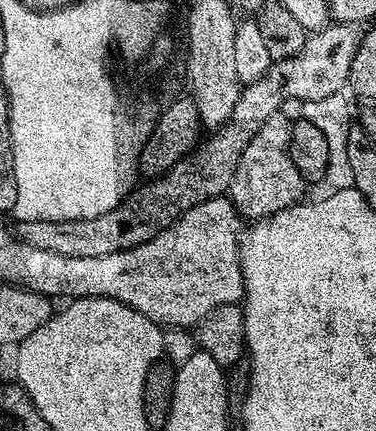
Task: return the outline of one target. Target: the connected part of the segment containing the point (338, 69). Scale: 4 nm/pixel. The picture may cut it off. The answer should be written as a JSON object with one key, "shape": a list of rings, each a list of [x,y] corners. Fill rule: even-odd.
{"shape":[[[334,22],[333,24],[328,24],[322,30],[313,31],[307,37],[305,44],[303,47],[300,48],[300,52],[298,55],[292,56],[290,59],[280,59],[278,61],[273,61],[266,72],[258,80],[252,83],[248,83],[243,85],[242,91],[240,92],[240,100],[236,100],[236,108],[232,108],[232,116],[228,116],[228,120],[217,130],[213,131],[209,135],[210,139],[206,139],[199,143],[197,149],[193,151],[189,156],[181,158],[181,160],[175,164],[168,172],[164,172],[163,174],[159,174],[157,176],[151,177],[149,180],[146,180],[146,183],[135,185],[134,189],[127,194],[126,199],[120,204],[116,204],[116,208],[112,208],[108,212],[104,212],[104,216],[96,216],[95,218],[89,218],[88,220],[72,220],[71,222],[43,222],[41,223],[40,228],[37,225],[30,224],[25,227],[26,234],[24,234],[25,241],[31,244],[40,244],[43,246],[45,250],[55,250],[56,252],[60,252],[61,254],[81,254],[83,253],[84,246],[81,246],[80,243],[77,242],[76,239],[73,238],[70,234],[95,234],[98,239],[95,240],[93,249],[95,251],[110,254],[113,250],[126,250],[129,246],[136,245],[139,246],[140,244],[144,244],[148,240],[152,240],[157,234],[161,232],[164,228],[168,228],[171,226],[173,222],[176,221],[177,218],[181,216],[185,210],[188,208],[192,208],[196,204],[200,204],[204,200],[208,200],[209,198],[220,198],[230,193],[230,185],[232,184],[232,176],[236,176],[236,168],[240,164],[240,156],[244,156],[244,148],[248,148],[248,144],[252,144],[252,136],[256,136],[256,132],[260,132],[260,128],[264,128],[264,124],[268,120],[268,116],[272,116],[273,114],[279,113],[283,104],[288,100],[305,100],[305,101],[320,101],[324,100],[325,97],[332,96],[333,93],[343,93],[347,89],[347,82],[349,80],[349,69],[352,68],[352,58],[356,55],[356,50],[359,46],[360,41],[360,31],[358,32],[359,27],[357,25],[348,23],[348,22]]]}

